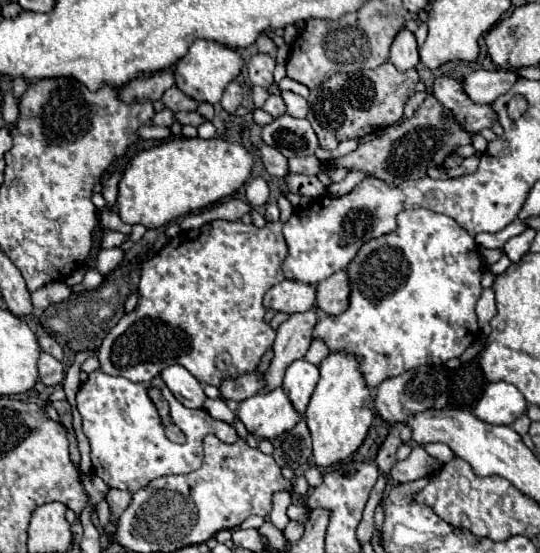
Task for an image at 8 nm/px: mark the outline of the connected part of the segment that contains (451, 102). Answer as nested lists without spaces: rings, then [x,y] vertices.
[[[437,77],[433,83],[433,97],[437,97],[437,101],[441,101],[441,107],[445,109],[445,113],[453,113],[453,117],[457,117],[457,121],[461,121],[461,129],[469,129],[469,133],[479,133],[485,127],[491,127],[497,121],[495,111],[491,109],[491,105],[475,105],[461,89],[461,83],[451,79],[451,77]]]

